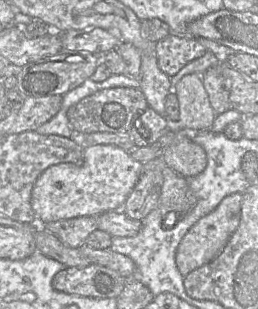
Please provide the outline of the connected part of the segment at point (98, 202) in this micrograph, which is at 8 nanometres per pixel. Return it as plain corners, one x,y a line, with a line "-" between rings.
94,145
83,149
82,164
60,163
44,170
31,192
31,207
37,223
82,216
99,216
123,210
123,206
143,173
143,164
113,145

